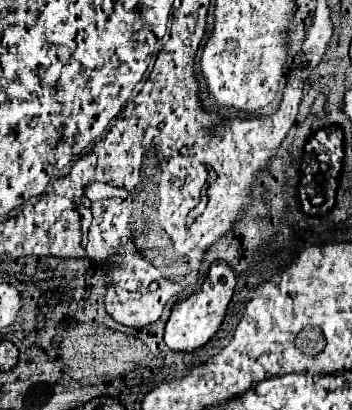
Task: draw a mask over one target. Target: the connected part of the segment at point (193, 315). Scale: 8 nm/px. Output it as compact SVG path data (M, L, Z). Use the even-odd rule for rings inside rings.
M214 261L210 265L208 277L202 283L200 291L188 295L184 301L180 301L172 307L170 319L166 323L164 343L172 351L194 351L194 349L202 347L220 329L226 307L228 307L228 303L232 299L232 293L234 293L234 285L236 285L236 275L234 275L232 267L224 261Z

